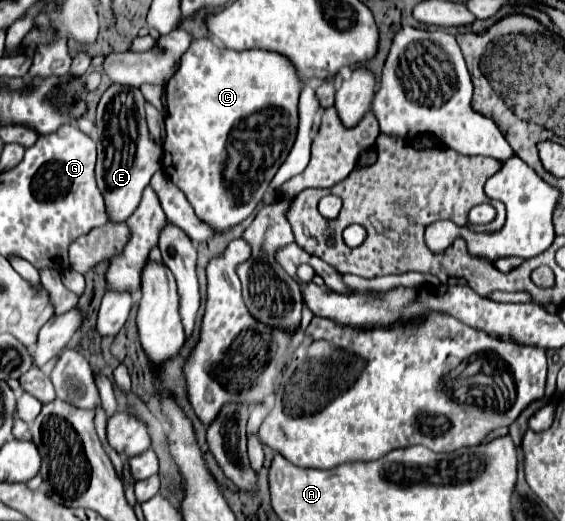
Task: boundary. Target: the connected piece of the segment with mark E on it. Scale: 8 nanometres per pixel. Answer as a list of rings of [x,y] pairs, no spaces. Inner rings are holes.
[[[113,84],[97,104],[97,186],[105,198],[109,222],[125,222],[141,202],[141,194],[155,170],[161,168],[163,148],[149,136],[145,122],[145,98],[139,88]]]

